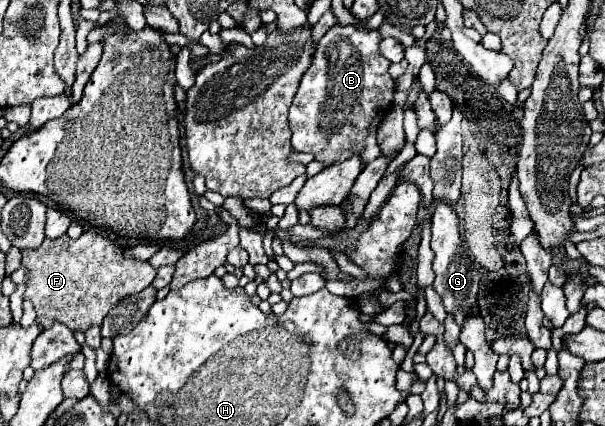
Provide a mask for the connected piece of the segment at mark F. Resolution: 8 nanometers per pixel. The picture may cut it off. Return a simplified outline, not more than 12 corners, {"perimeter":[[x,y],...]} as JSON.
{"perimeter":[[94,230],[22,250],[44,328],[84,332],[156,278]]}

